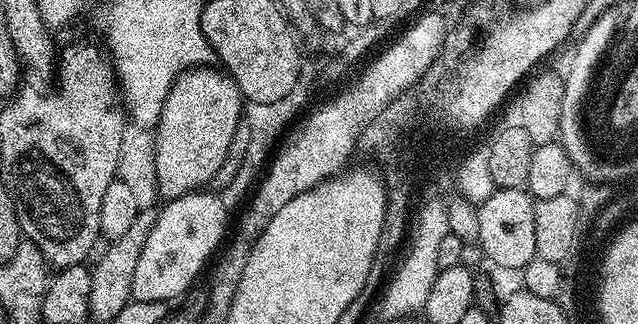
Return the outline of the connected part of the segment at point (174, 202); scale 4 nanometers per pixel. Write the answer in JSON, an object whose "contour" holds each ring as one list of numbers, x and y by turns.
{"contour":[[208,189,191,191,189,195,167,200,163,204,165,207,159,208,154,225,146,237,146,245,142,245,142,254,138,256,138,266,134,269,133,299,171,304,172,299,178,298,179,295,187,296,193,290,192,282,201,278,200,270,209,266,210,260,221,250,226,239,224,230,228,227,228,211,224,208,223,201,210,192]]}

